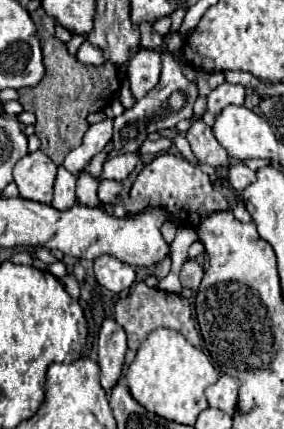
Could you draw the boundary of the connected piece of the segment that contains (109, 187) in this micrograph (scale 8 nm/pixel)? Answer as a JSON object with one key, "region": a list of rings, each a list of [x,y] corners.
{"region":[[[101,181],[101,185],[99,185],[101,203],[115,203],[119,193],[121,193],[121,183],[119,181]]]}

